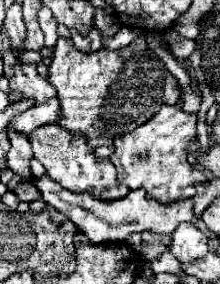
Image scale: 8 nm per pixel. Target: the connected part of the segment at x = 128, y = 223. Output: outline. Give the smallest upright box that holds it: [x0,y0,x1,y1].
[33,174,195,244]

